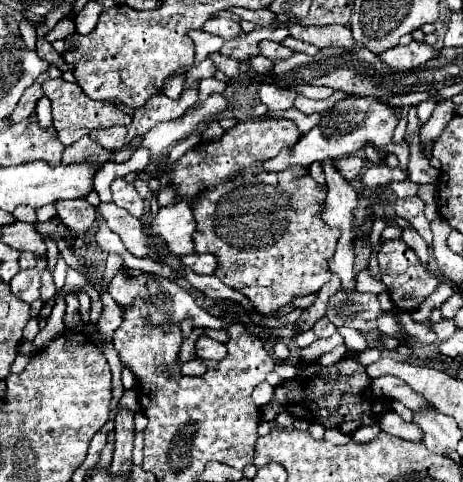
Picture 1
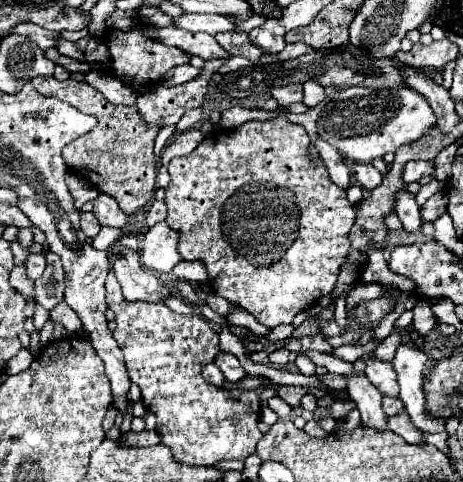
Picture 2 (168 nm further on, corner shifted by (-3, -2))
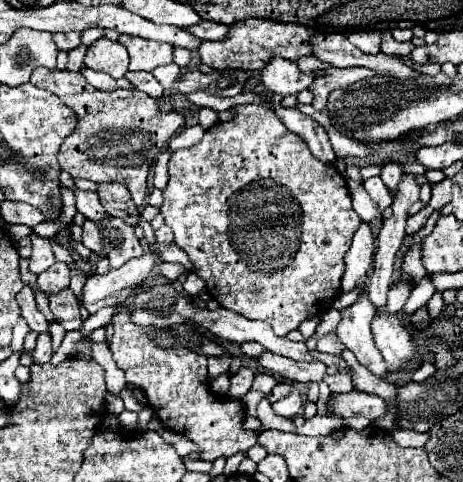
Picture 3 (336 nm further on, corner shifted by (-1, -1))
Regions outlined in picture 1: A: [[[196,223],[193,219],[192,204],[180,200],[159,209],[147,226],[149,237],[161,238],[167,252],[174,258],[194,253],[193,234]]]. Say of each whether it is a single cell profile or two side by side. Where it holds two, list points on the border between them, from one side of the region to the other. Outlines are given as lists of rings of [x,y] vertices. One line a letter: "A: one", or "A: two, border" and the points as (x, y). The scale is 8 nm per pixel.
A: one

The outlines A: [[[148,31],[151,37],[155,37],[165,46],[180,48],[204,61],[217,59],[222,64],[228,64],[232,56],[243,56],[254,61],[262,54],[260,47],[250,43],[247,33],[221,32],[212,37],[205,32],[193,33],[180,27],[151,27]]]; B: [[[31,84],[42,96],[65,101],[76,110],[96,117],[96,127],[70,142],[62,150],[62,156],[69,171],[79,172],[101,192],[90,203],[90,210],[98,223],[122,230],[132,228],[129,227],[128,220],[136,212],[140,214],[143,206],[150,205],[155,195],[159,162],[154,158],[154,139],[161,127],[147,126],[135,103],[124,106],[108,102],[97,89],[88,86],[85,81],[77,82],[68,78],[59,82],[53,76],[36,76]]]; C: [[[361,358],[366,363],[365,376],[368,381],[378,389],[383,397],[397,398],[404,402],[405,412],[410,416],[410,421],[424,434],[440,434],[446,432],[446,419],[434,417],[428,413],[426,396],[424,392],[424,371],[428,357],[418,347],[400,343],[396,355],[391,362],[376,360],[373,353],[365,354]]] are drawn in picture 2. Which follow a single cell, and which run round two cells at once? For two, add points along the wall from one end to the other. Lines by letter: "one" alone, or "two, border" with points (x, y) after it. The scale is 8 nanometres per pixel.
A: two, border (215, 37), (219, 45), (231, 56)
B: two, border (101, 193), (111, 195), (117, 201), (117, 205), (130, 217)
C: two, border (391, 362), (396, 373), (399, 396)

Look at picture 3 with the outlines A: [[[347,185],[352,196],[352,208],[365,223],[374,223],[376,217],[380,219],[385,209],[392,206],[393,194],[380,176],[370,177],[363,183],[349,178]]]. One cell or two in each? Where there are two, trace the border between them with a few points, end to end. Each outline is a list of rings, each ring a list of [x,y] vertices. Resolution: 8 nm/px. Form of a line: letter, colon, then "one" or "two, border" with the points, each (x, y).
A: two, border (363, 183), (362, 187), (381, 213)

